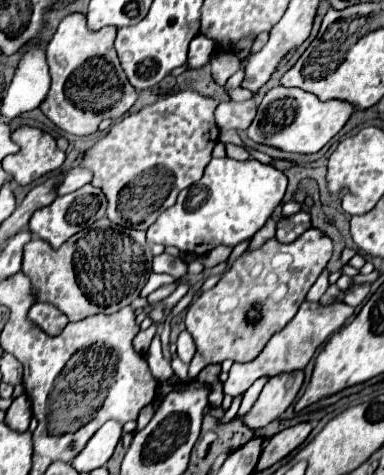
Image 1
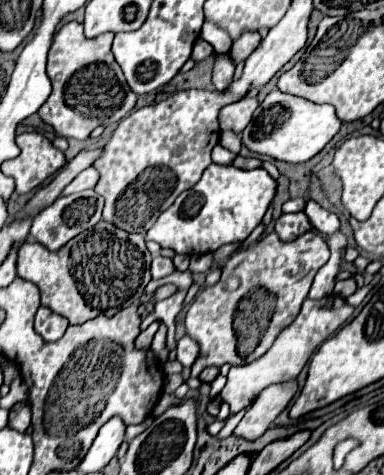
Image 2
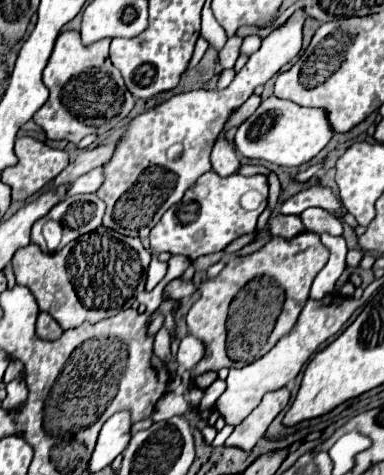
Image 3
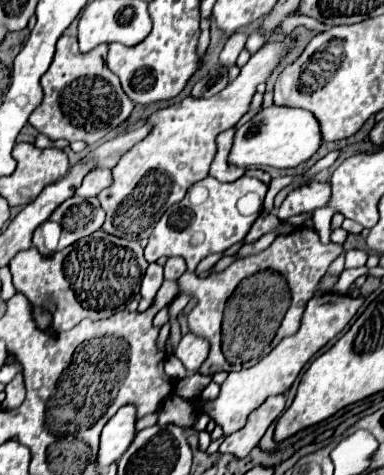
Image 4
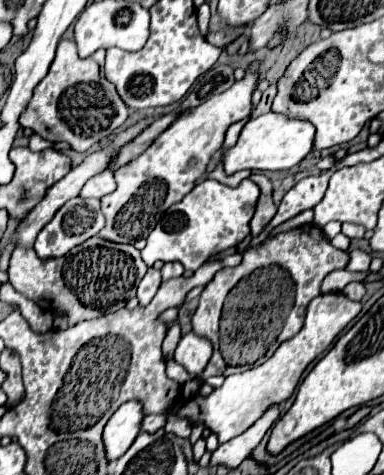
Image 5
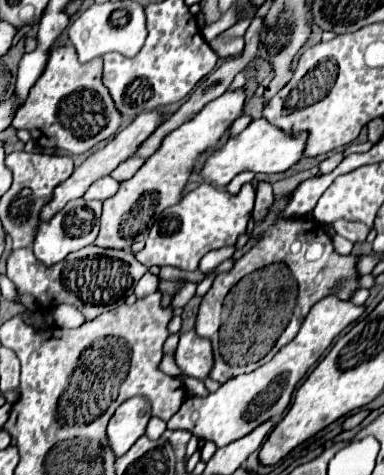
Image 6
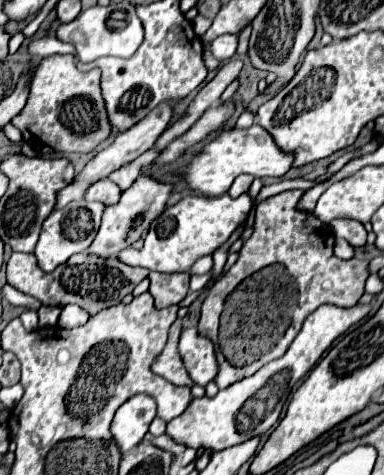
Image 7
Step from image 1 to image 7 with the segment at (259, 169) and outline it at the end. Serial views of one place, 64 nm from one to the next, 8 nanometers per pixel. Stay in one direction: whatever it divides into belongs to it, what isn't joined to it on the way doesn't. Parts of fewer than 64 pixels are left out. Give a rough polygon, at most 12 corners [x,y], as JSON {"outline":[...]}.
{"outline":[[188,194],[118,258],[190,272],[246,222],[252,198]]}

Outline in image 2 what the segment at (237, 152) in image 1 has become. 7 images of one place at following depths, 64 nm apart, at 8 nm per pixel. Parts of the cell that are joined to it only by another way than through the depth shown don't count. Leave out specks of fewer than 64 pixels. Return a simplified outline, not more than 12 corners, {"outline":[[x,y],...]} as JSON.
{"outline":[[236,155],[234,166],[244,170],[262,168],[262,163],[256,158],[245,158]]}

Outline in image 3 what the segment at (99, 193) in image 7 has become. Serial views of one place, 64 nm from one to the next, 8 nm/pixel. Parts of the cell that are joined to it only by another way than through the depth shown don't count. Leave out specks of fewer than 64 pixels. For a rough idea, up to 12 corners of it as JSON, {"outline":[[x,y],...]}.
{"outline":[[102,168],[82,174],[70,194],[96,192],[102,184]]}

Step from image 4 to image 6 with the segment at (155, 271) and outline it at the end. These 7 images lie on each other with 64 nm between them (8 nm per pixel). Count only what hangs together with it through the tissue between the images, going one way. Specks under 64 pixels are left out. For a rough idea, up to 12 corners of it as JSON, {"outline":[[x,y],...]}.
{"outline":[[152,272],[136,284],[136,296],[156,292],[158,276]]}

